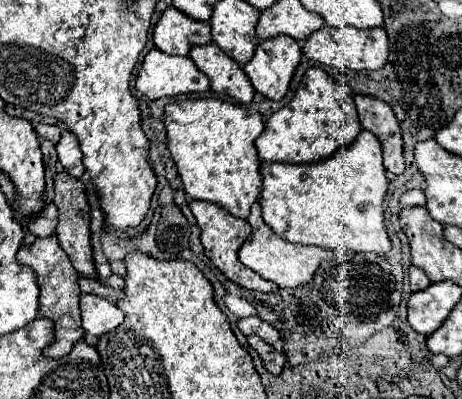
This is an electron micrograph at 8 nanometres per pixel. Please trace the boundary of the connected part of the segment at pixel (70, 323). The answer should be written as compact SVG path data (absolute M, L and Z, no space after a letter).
M52 234L52 236L46 236L46 238L36 238L36 242L30 244L30 246L22 246L18 250L18 262L30 264L30 268L36 270L38 286L40 286L40 314L54 322L56 342L46 348L46 356L50 356L50 358L66 356L72 350L72 344L76 340L84 338L84 330L80 326L78 274L76 274L76 270L70 262L68 254L60 248L58 238Z

